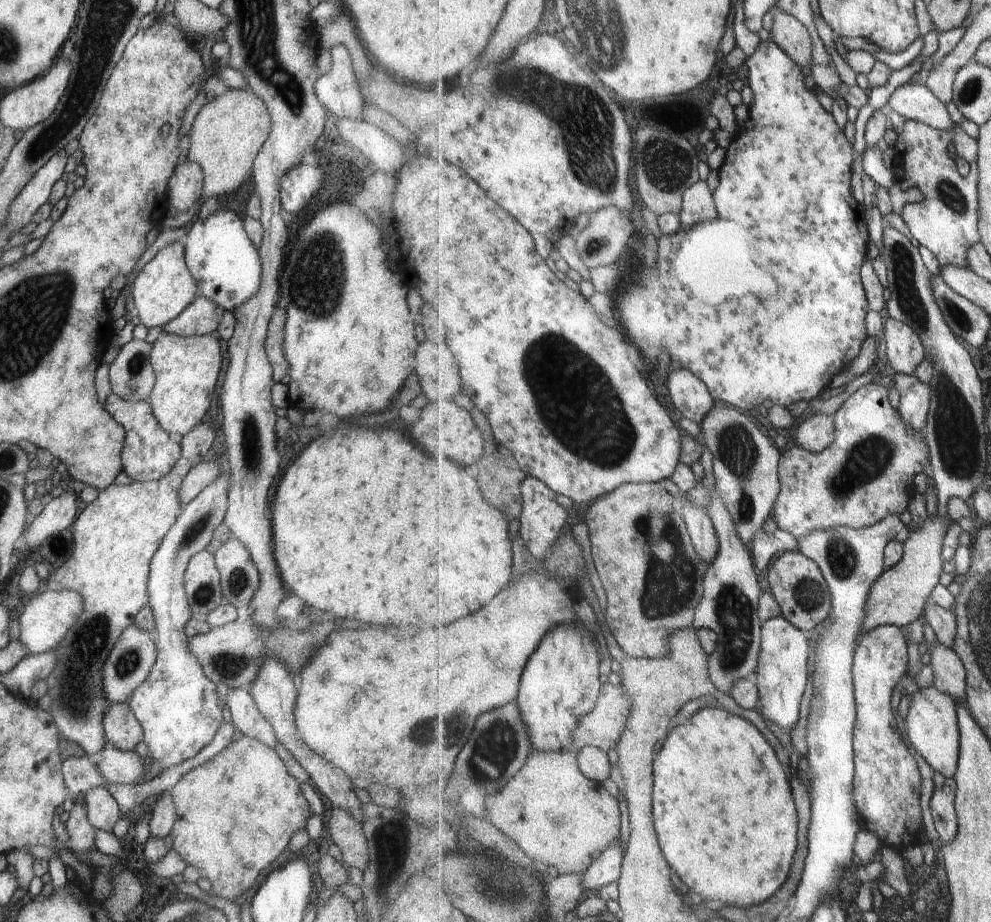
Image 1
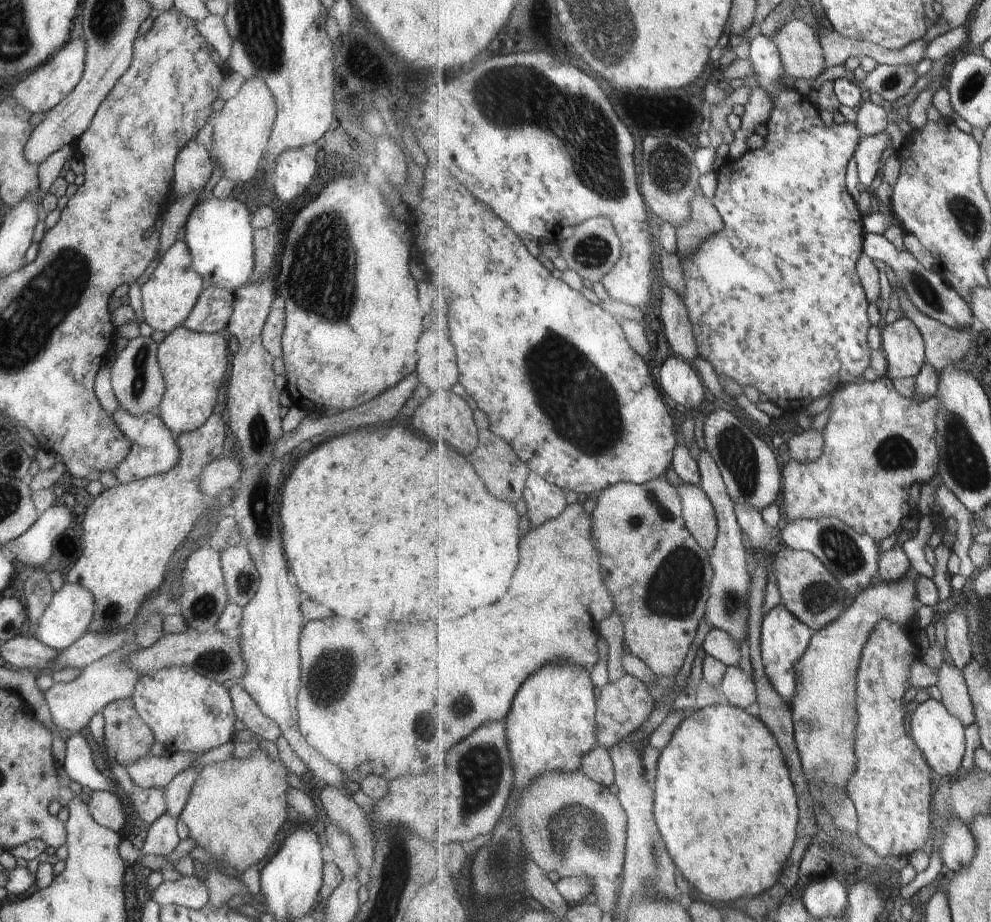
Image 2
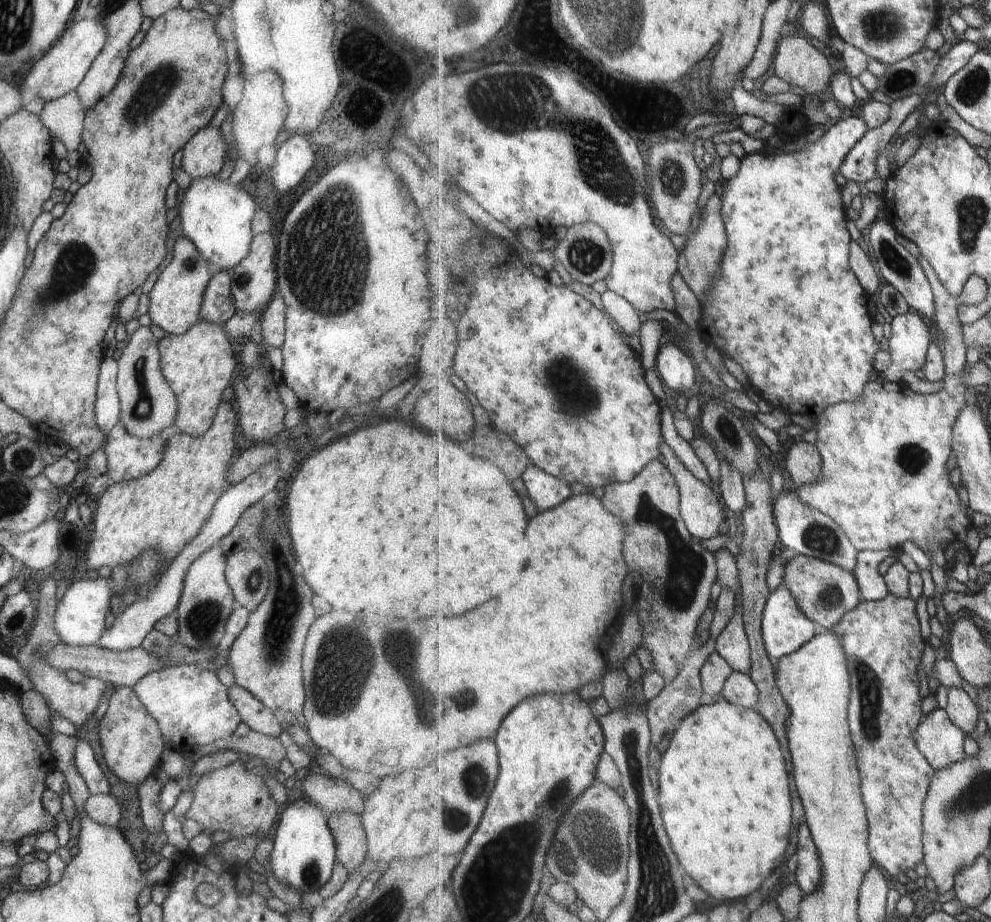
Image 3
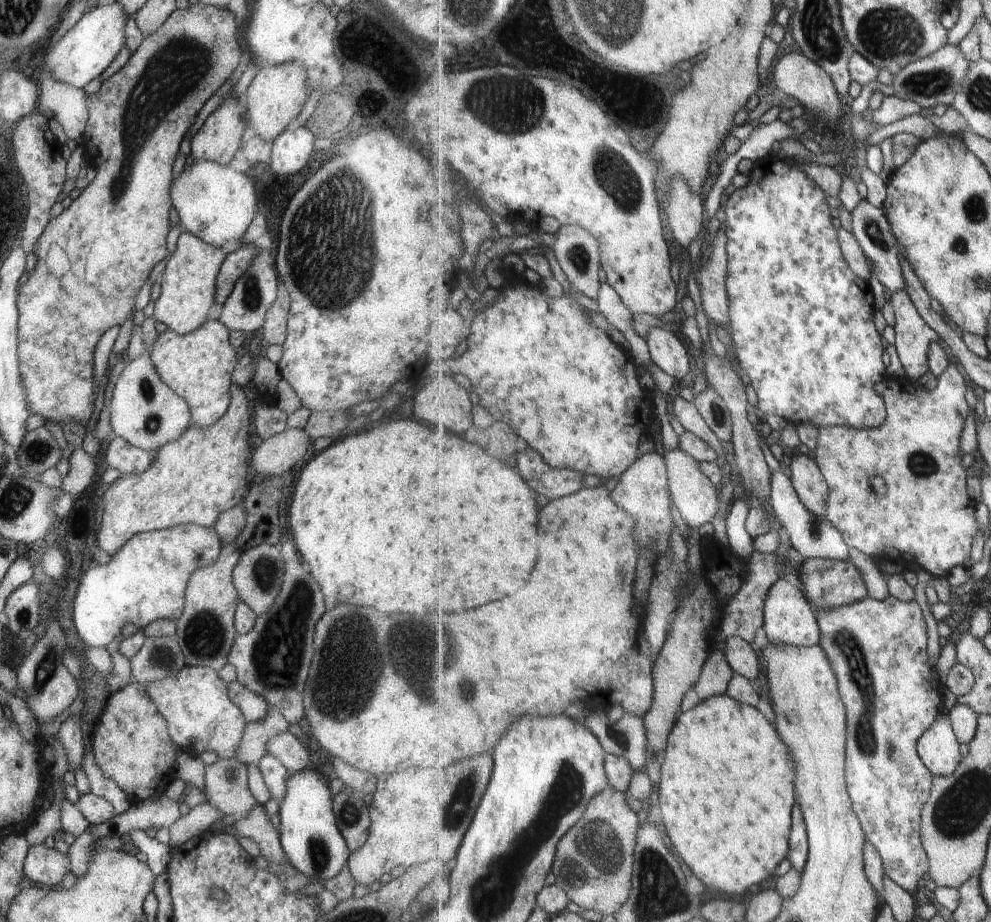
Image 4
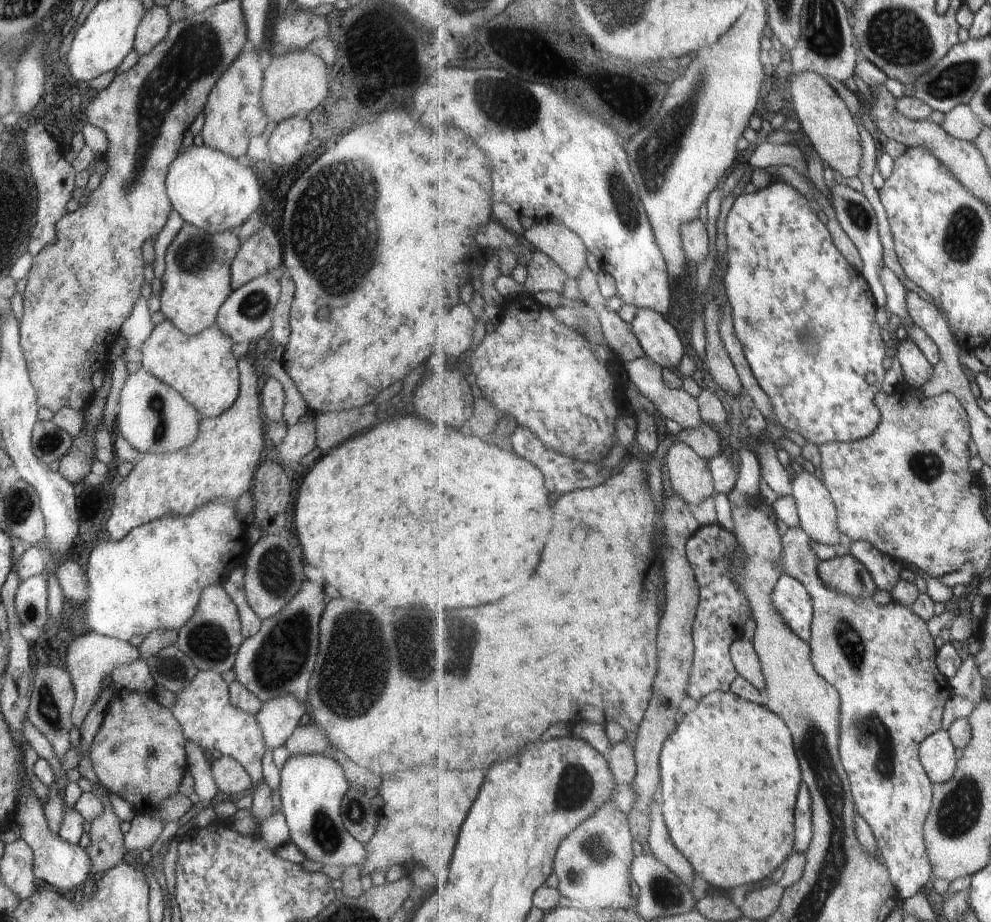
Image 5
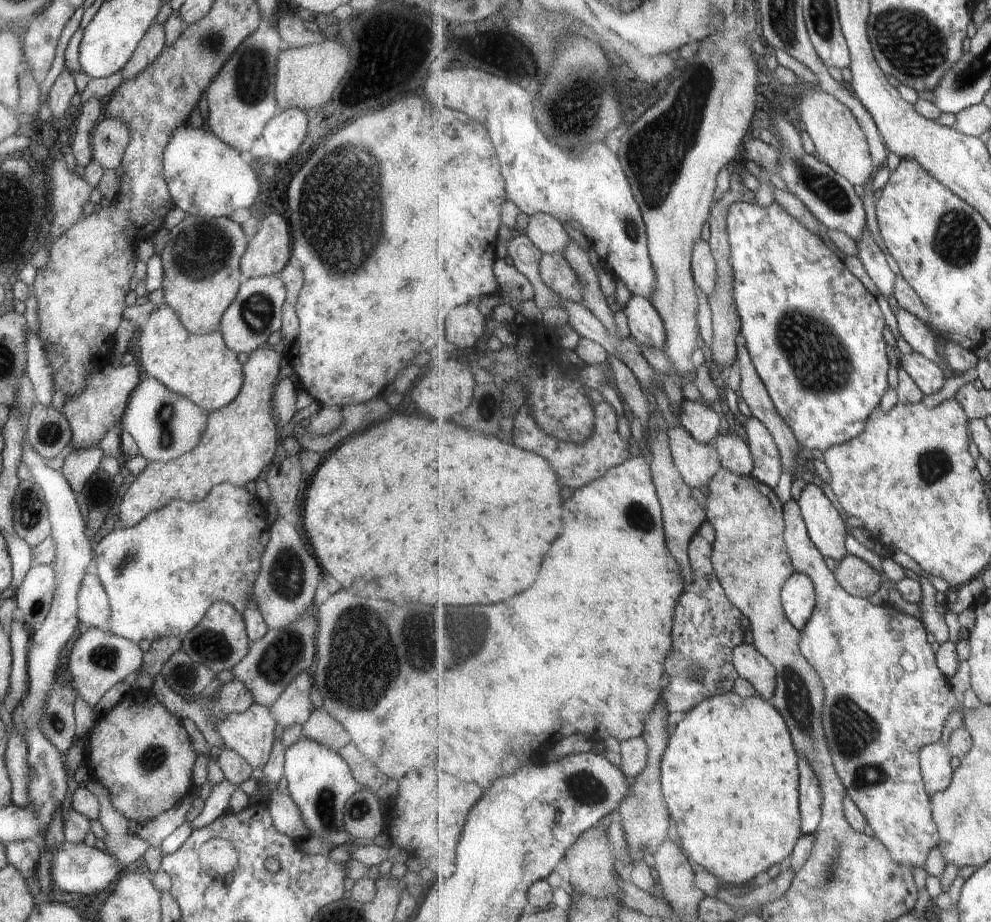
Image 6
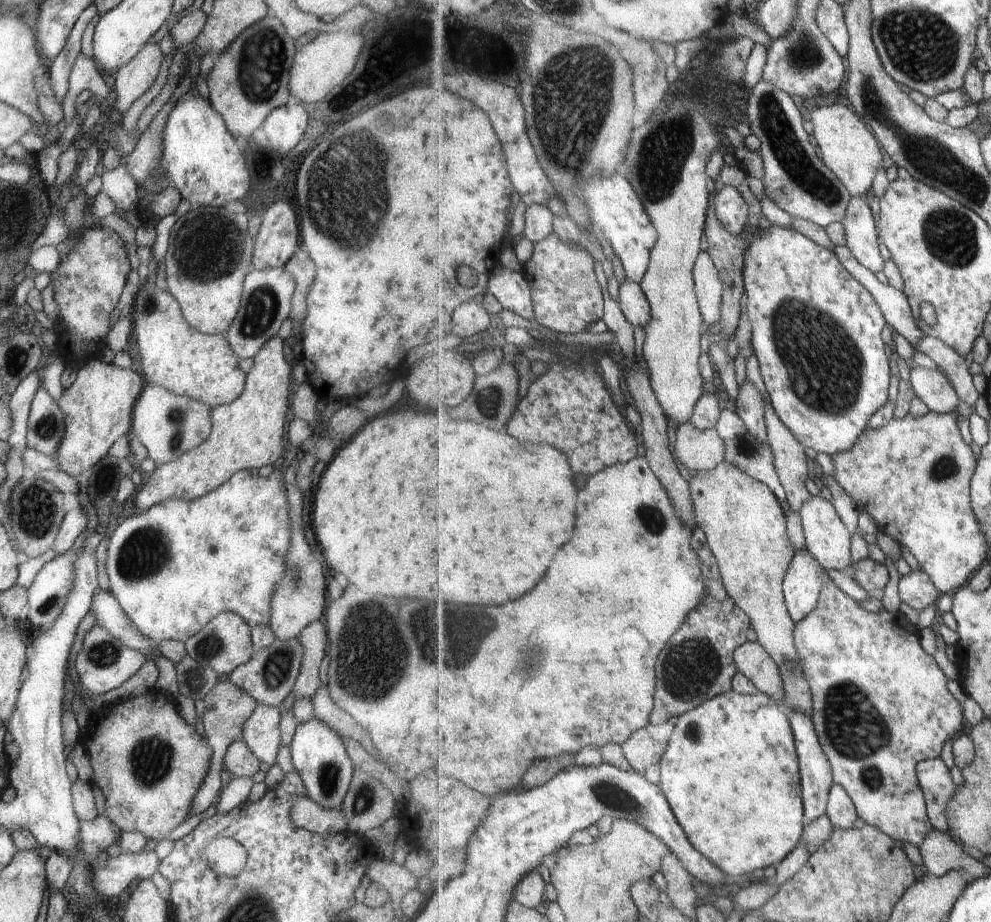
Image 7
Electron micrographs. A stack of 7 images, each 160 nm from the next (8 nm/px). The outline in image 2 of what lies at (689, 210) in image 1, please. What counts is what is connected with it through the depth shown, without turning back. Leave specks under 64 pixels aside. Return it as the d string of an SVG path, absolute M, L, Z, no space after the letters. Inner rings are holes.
M695 194L691 200L691 218L689 224L677 228L679 258L689 258L701 242L725 229L725 220L719 208L713 205L712 199L704 194Z

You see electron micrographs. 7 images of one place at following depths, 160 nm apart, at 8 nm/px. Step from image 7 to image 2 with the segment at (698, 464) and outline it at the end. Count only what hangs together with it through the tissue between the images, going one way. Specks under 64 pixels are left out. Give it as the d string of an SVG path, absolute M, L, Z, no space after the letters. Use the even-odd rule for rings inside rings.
M673 468L667 472L667 478L673 482L671 483L673 487L677 487L689 532L699 542L699 546L711 555L718 542L720 527L709 496L701 490L700 486L683 482Z

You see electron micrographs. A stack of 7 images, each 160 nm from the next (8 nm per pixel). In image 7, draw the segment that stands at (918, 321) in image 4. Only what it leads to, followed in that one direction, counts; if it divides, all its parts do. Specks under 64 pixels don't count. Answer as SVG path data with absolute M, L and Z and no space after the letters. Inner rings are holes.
M851 196L843 222L847 248L855 258L874 273L883 272L886 260L881 254L878 223L875 222L867 197ZM915 365L911 380L916 396L937 414L957 412L961 402L956 388L939 368L928 370Z

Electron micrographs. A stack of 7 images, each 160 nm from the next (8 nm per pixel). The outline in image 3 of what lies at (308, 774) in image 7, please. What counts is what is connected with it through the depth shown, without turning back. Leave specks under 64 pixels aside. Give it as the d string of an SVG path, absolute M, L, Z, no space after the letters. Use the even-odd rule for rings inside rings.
M296 799L279 814L269 857L270 871L282 885L289 885L300 896L317 892L331 876L336 862L335 841L326 822L327 815L307 799Z

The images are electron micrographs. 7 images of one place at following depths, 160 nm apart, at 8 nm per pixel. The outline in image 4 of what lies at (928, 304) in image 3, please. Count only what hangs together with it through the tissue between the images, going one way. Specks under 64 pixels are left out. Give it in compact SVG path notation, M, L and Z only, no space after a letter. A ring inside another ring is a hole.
M863 199L858 207L851 213L851 232L863 247L867 258L872 262L876 278L882 286L886 286L891 293L904 290L906 284L902 271L901 261L898 255L898 242L893 233L893 227L889 222L886 212L882 208L877 208L874 204Z

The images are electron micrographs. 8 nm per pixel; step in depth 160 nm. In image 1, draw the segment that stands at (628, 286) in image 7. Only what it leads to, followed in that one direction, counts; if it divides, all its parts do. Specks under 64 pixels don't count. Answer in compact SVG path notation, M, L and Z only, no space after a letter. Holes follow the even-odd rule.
M671 368L668 391L673 406L682 417L701 425L716 406L709 388L693 372L685 368Z

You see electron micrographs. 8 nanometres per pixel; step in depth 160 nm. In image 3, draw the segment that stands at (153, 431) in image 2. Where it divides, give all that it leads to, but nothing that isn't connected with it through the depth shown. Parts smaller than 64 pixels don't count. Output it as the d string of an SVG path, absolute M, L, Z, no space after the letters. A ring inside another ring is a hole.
M121 423L115 424L106 434L103 451L106 458L106 476L114 483L128 481L141 475L147 475L154 466L162 459L165 441L159 435L151 435L149 438L135 438L131 436Z

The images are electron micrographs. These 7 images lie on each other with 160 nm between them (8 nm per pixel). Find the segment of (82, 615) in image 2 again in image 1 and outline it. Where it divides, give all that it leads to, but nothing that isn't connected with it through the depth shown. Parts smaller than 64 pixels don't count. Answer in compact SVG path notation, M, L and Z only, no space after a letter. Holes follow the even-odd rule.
M41 589L25 600L23 610L18 616L20 628L18 639L31 654L54 649L61 642L69 627L77 620L81 611L82 598L77 591Z

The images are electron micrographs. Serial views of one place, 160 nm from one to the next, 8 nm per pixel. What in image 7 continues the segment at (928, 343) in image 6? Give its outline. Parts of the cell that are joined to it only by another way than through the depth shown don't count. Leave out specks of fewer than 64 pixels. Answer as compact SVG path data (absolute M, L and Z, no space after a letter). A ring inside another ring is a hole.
M836 245L833 251L844 263L844 267L872 292L877 304L884 310L886 321L893 332L903 335L911 344L926 336L917 326L911 305L901 289L895 288L889 282L883 284L872 270L855 258L847 246Z

